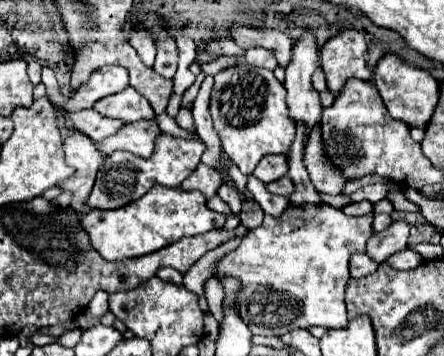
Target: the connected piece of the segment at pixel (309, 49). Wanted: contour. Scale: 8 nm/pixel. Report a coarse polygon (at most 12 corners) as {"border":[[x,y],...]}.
{"border":[[312,30],[294,44],[284,88],[288,116],[310,132],[322,114],[310,82],[318,62]]}

